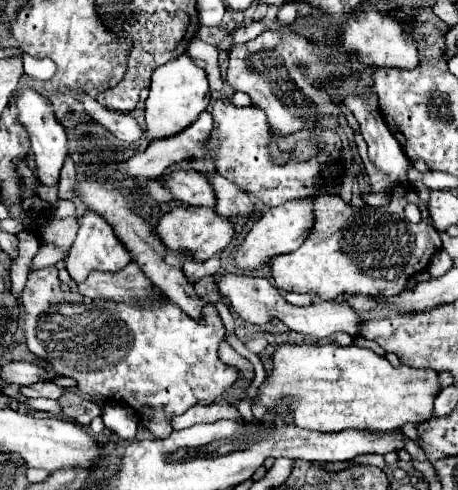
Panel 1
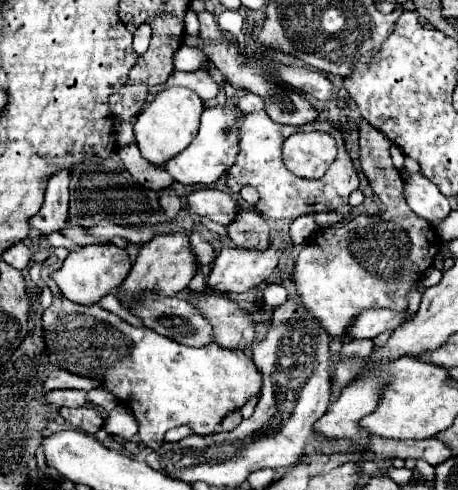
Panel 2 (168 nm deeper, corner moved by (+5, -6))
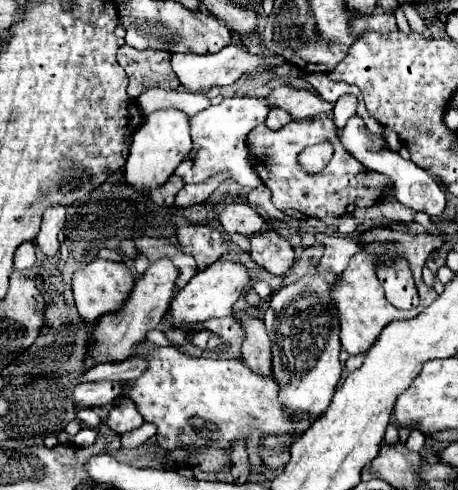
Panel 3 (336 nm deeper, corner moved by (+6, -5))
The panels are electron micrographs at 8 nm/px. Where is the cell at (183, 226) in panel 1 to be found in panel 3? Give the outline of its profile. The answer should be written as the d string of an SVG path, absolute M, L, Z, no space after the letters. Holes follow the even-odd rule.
M160 257L160 259L152 261L150 267L146 269L146 273L134 283L122 309L114 311L114 313L106 313L98 319L98 325L94 327L94 333L92 333L92 339L94 339L94 347L90 351L92 359L86 361L86 367L92 367L102 361L128 359L134 351L134 345L144 341L146 333L150 329L156 329L160 319L168 313L168 307L174 297L176 279L178 279L178 269L174 267L174 263L168 257Z

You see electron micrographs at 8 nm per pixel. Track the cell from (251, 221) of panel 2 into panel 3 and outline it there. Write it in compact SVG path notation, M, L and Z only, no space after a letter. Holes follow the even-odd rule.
M266 231L260 235L250 235L250 257L270 271L272 275L284 275L294 261L294 251L290 243L276 231Z

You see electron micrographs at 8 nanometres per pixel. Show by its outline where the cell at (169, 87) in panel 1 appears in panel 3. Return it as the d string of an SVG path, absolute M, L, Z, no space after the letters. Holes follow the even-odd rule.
M158 109L144 117L144 123L134 133L130 155L126 161L126 183L136 187L138 191L154 189L168 181L174 169L186 159L188 151L192 149L190 137L190 117L180 109Z

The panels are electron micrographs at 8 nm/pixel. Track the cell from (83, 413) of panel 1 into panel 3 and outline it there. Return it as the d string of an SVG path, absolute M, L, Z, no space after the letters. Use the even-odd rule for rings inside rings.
M78 409L76 411L76 419L80 419L90 429L96 429L100 425L100 417L92 409Z

